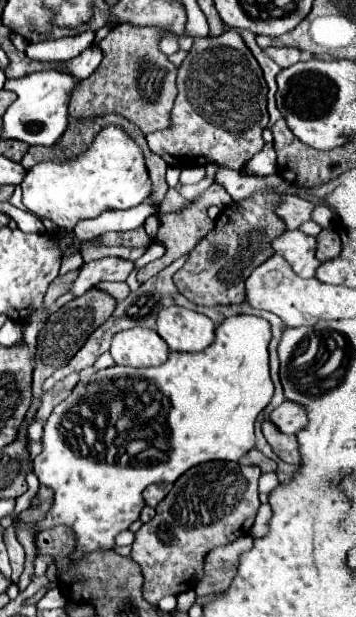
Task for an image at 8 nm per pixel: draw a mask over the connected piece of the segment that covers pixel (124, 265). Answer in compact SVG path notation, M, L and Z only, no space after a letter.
M105 257L83 263L77 279L69 287L69 293L83 295L87 289L95 287L101 281L125 281L133 269L135 269L135 261L117 259L117 257Z

